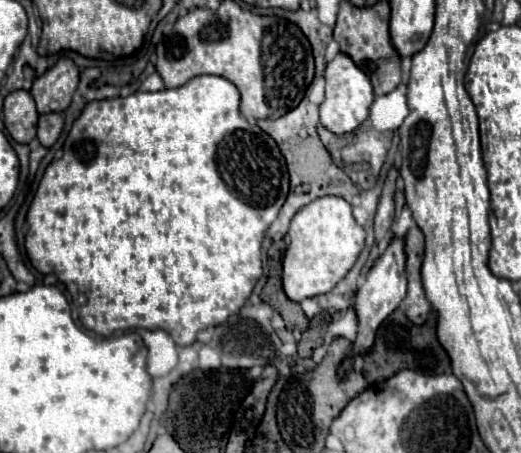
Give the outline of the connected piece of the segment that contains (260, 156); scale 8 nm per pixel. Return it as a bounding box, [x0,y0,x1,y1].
[25,75,289,345]

